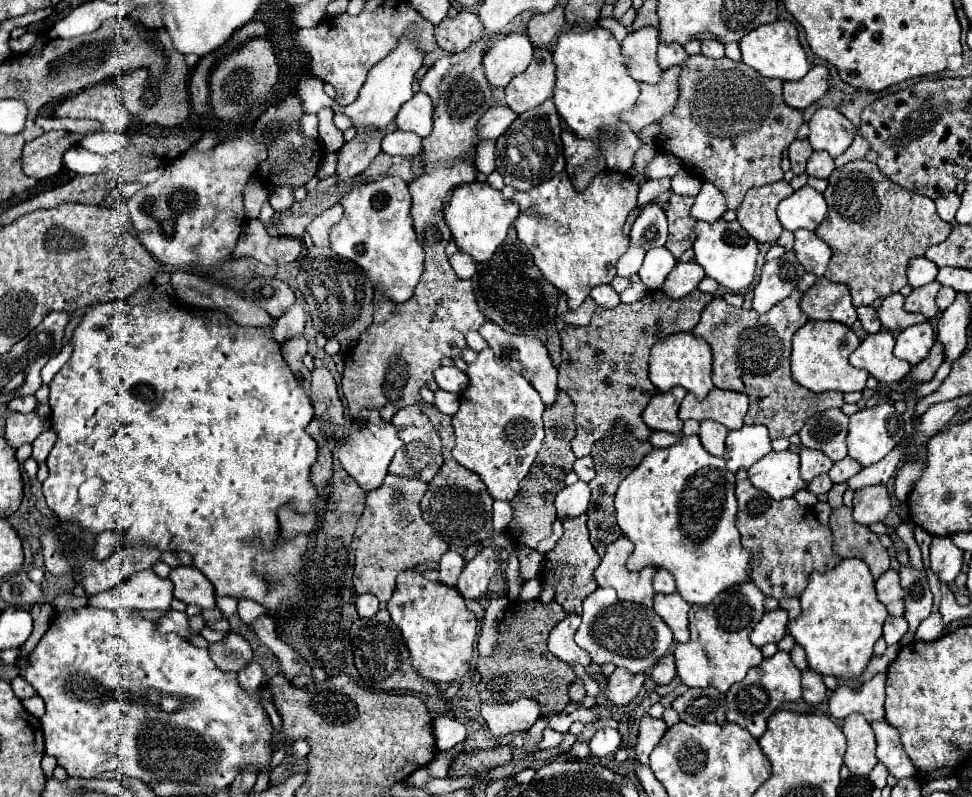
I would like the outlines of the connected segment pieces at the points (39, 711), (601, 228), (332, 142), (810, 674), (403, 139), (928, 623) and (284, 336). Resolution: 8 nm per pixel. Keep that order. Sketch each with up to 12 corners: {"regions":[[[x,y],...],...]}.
{"regions":[[[31,697],[23,701],[23,707],[33,715],[41,717],[45,711],[43,699]],[[563,173],[513,201],[537,269],[577,309],[613,281],[639,187]],[[323,107],[319,117],[319,139],[335,153],[345,143],[343,133],[333,125],[335,113]],[[807,669],[801,673],[803,699],[821,703],[827,697],[823,675]],[[393,131],[381,149],[395,157],[417,157],[423,139]],[[939,609],[919,625],[919,641],[935,641],[947,625]],[[295,303],[275,321],[273,337],[285,343],[305,331],[305,311]]]}

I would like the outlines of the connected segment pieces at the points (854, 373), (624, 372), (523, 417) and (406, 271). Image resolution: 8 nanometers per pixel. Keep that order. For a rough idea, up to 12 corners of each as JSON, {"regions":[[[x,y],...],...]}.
{"regions":[[[837,321],[793,337],[793,379],[813,393],[863,391],[849,363],[861,339]],[[649,291],[563,327],[559,389],[575,457],[657,393],[649,351],[693,331],[713,295]],[[491,349],[467,365],[453,459],[513,501],[545,405]],[[401,177],[339,201],[331,251],[389,301],[415,293],[425,265]]]}

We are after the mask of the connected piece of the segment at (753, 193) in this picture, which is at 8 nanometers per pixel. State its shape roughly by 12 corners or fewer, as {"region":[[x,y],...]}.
{"region":[[787,181],[749,189],[739,225],[757,243],[777,243],[775,209],[793,189]]}

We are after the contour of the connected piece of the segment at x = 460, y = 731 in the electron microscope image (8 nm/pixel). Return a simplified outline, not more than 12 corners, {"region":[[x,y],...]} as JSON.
{"region":[[437,717],[433,721],[435,745],[449,751],[467,737],[457,719]]}

